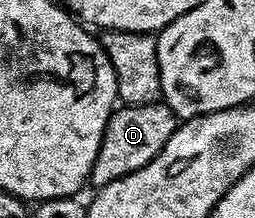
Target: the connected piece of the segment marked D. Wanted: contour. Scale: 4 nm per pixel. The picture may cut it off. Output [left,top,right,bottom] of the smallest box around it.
[89,101,181,188]

